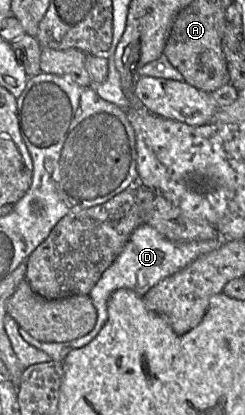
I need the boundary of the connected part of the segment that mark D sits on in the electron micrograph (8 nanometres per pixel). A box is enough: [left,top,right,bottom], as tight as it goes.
[19,224,223,362]

